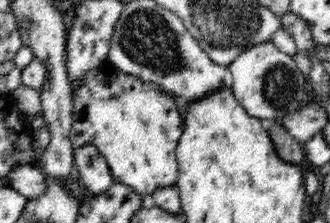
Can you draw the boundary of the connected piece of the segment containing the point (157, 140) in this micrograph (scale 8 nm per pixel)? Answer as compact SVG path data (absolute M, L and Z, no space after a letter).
M106 62L91 69L73 95L73 148L93 145L106 159L114 183L129 185L142 197L149 197L157 187L176 185L178 180L175 151L182 137L182 116L163 90L161 85L118 72Z

